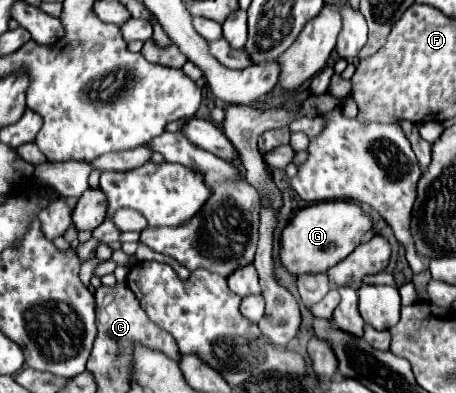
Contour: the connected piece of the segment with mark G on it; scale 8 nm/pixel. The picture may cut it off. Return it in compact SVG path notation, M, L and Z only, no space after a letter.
M350 200L318 202L302 208L284 228L280 258L284 268L294 276L304 272L326 272L334 264L342 262L348 254L352 254L370 232L372 232L372 218L356 202Z

